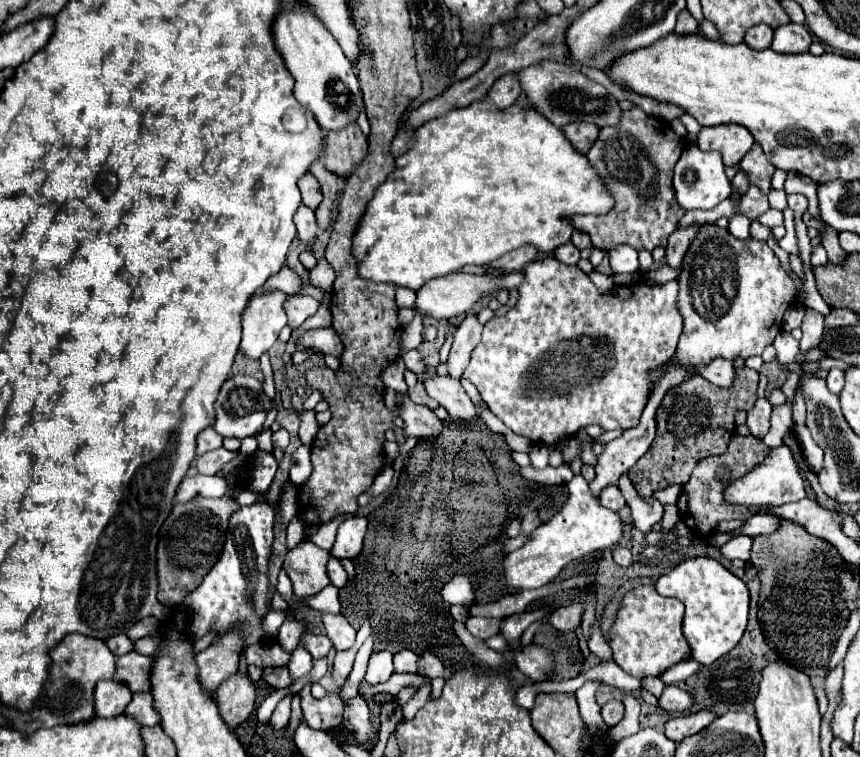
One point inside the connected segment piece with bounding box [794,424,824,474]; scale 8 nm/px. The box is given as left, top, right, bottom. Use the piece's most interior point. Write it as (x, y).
(813, 454)

